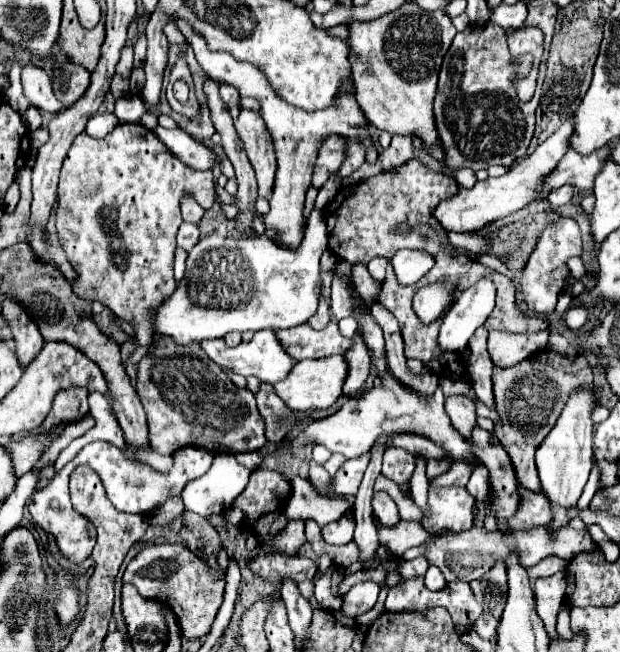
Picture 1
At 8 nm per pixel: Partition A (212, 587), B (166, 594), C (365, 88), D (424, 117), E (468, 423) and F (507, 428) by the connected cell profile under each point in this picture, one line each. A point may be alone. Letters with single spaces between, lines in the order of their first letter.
A B
C D
E
F

